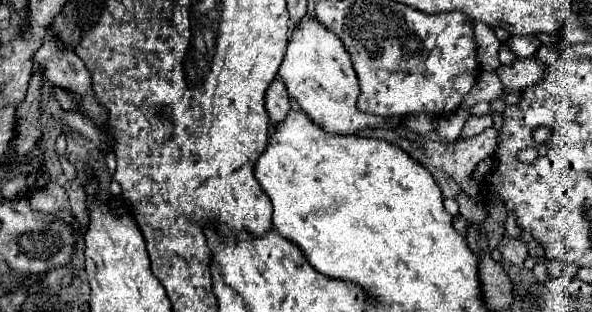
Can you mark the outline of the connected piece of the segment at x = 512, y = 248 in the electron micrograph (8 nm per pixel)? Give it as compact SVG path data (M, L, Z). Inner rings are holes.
M503 235L503 237L501 237L497 249L501 251L501 255L503 255L507 261L511 261L511 263L515 263L515 265L523 265L525 257L529 255L525 241L513 239L513 237L509 237L509 235Z

